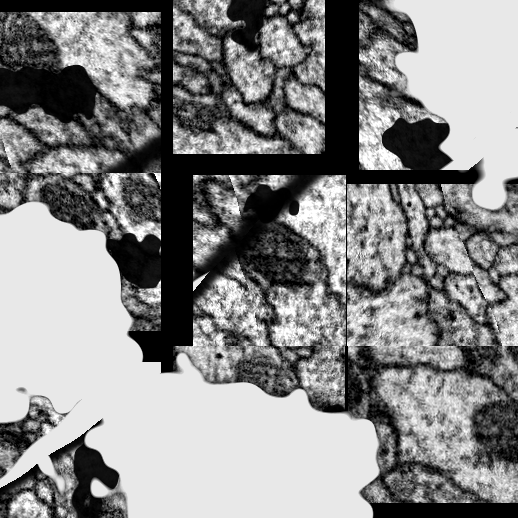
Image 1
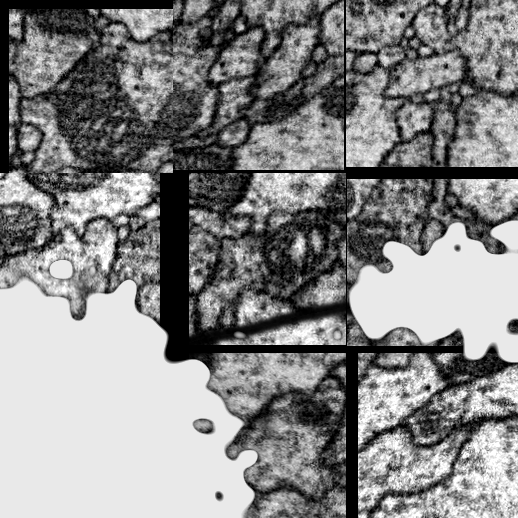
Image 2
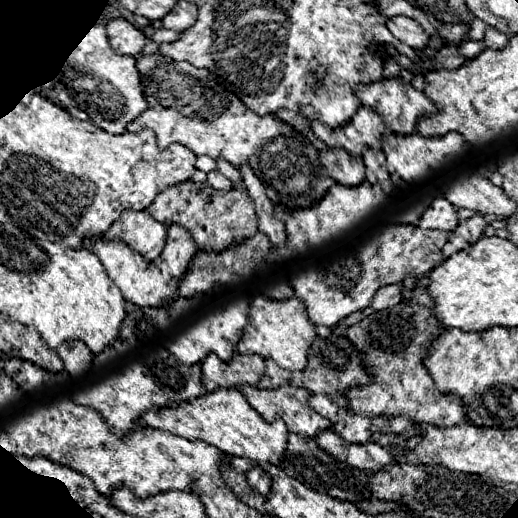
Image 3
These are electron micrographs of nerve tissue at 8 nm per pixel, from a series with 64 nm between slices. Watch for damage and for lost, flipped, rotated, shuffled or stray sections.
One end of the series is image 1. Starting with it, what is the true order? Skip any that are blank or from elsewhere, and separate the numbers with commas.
1, 3, 2

